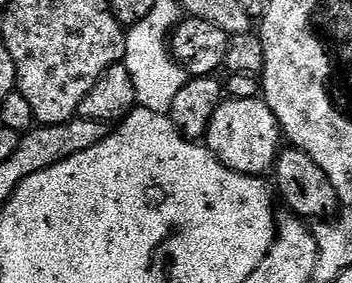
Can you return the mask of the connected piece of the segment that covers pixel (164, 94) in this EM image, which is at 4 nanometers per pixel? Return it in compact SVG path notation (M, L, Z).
M144 16L125 33L123 65L134 82L136 104L143 110L169 113L172 100L188 79L188 75L168 51L168 35L176 24L177 22L160 22L160 18L152 22L152 18Z

